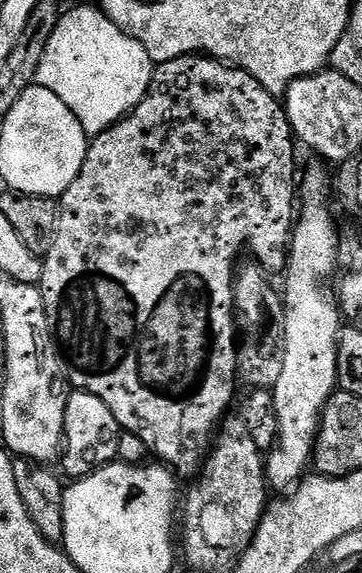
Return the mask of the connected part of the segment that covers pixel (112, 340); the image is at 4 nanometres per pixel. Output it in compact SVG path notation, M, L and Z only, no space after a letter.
M210 55L178 57L172 61L156 64L151 75L151 86L147 94L141 99L141 103L137 103L137 107L131 110L126 117L120 119L116 125L90 138L87 146L87 154L85 155L85 163L81 163L81 171L77 175L77 179L73 179L73 183L69 183L69 187L63 192L63 196L58 198L59 222L57 223L57 231L55 232L55 238L49 247L49 251L43 257L43 278L39 281L38 286L43 291L45 311L49 320L51 320L51 328L55 334L55 340L61 346L62 356L67 362L67 377L75 389L84 389L93 395L97 395L97 399L101 399L101 403L105 403L105 407L109 407L109 411L113 411L120 430L141 438L145 442L148 454L155 456L156 453L159 456L156 458L162 464L166 465L168 469L178 474L180 478L191 476L191 478L194 478L202 470L203 463L207 460L208 452L213 444L213 438L223 418L228 416L230 409L227 408L230 407L231 400L235 397L235 381L237 382L237 374L239 372L239 350L237 348L237 326L235 324L235 274L237 272L237 262L240 260L238 257L242 255L243 248L247 245L248 251L255 256L252 258L268 271L274 271L274 269L282 270L289 260L289 242L293 232L293 222L297 217L295 145L297 146L297 141L291 132L291 124L287 118L284 102L276 94L269 92L256 77L249 75L244 69L238 68L226 61L218 60Z

